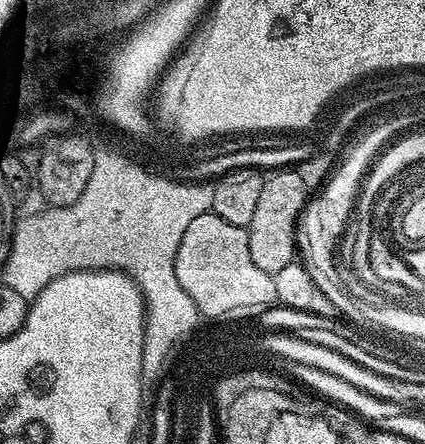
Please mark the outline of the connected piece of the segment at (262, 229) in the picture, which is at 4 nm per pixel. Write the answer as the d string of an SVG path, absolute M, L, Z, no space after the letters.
M294 165L268 174L263 181L261 198L257 201L253 221L250 227L246 228L249 253L253 253L257 269L265 269L265 273L273 276L285 269L285 265L296 262L297 228L301 223L303 208L316 194L311 185L301 179L303 177L297 173Z

